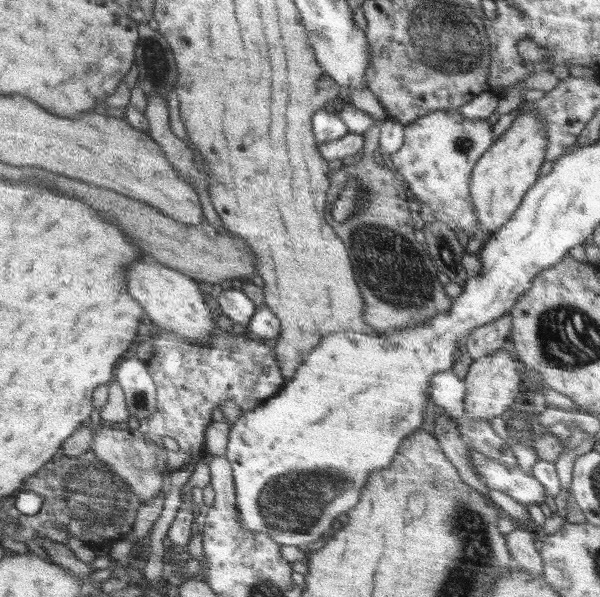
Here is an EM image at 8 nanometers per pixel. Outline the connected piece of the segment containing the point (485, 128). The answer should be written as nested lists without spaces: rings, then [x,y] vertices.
[[[458,109],[439,110],[405,125],[405,142],[390,154],[391,164],[403,176],[413,199],[426,204],[436,219],[447,223],[453,232],[461,228],[468,238],[477,237],[481,226],[473,215],[469,179],[473,166],[489,150],[493,139],[495,134],[489,122],[463,118]]]

